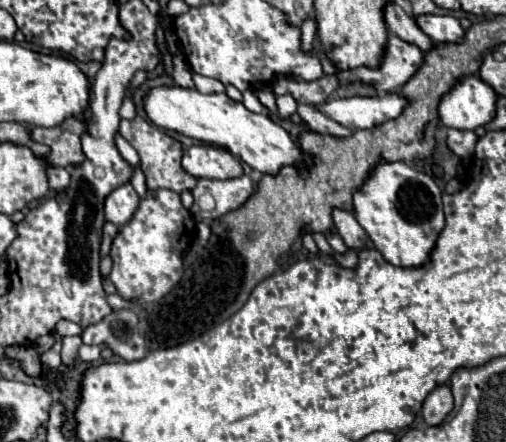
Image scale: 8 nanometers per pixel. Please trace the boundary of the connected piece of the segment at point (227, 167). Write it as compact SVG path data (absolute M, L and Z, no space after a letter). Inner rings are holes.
M210 144L190 146L182 156L182 168L194 178L228 180L244 174L238 158L234 158L226 148Z

